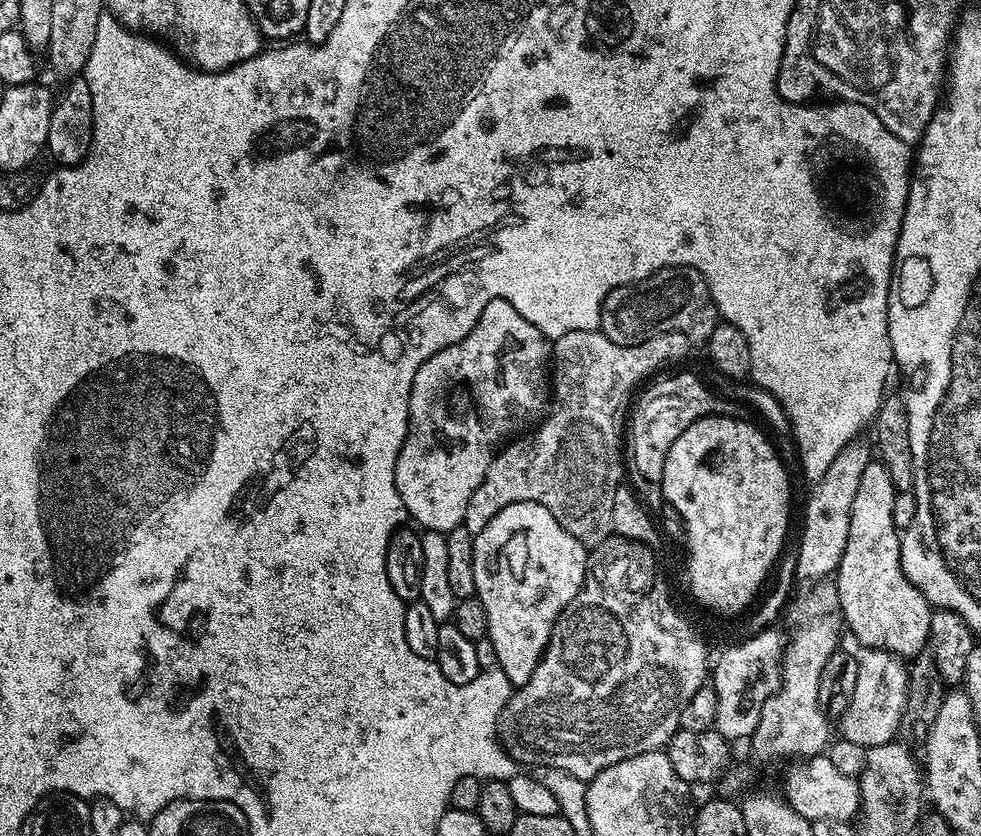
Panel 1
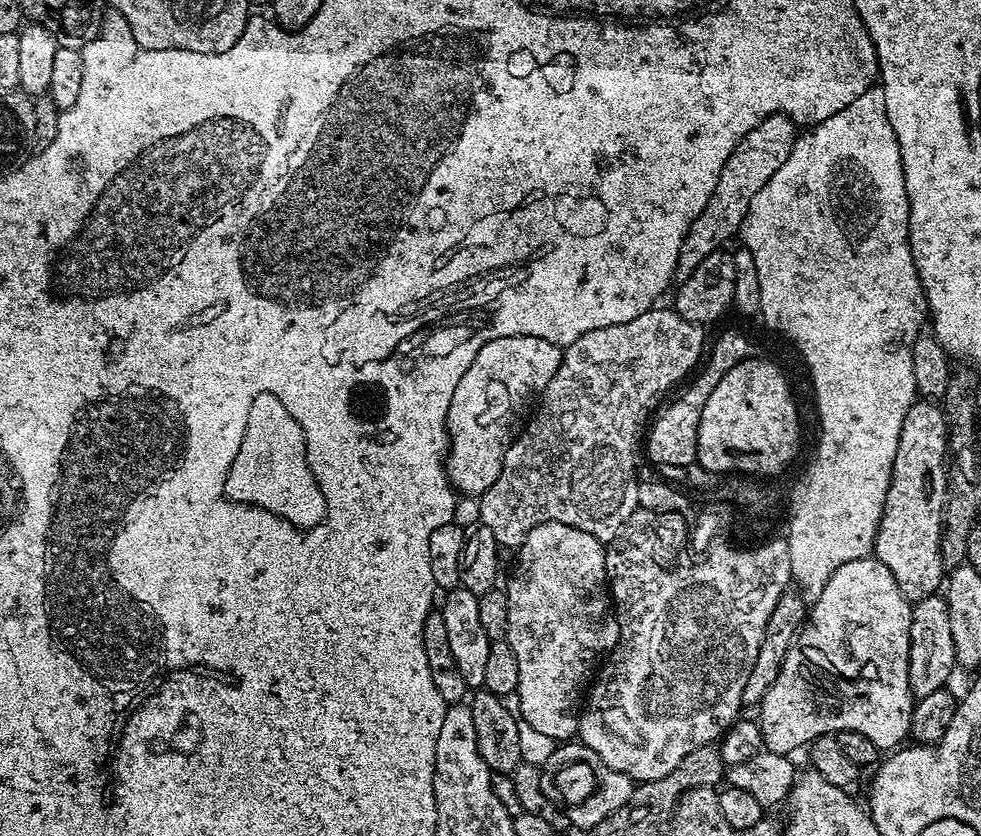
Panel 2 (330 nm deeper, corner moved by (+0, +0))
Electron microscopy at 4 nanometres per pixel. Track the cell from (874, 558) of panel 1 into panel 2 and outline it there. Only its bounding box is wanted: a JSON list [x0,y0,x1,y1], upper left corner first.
[874,398,950,602]

